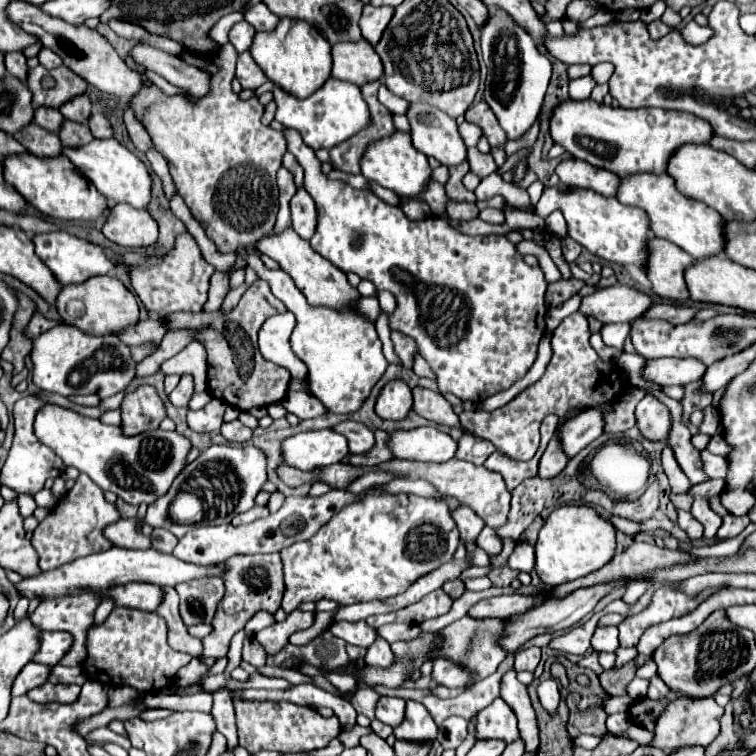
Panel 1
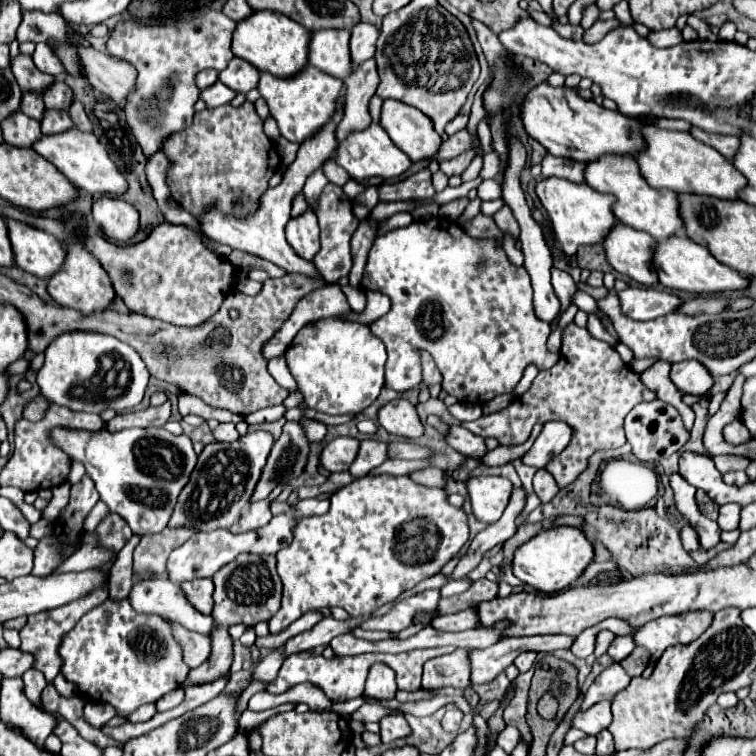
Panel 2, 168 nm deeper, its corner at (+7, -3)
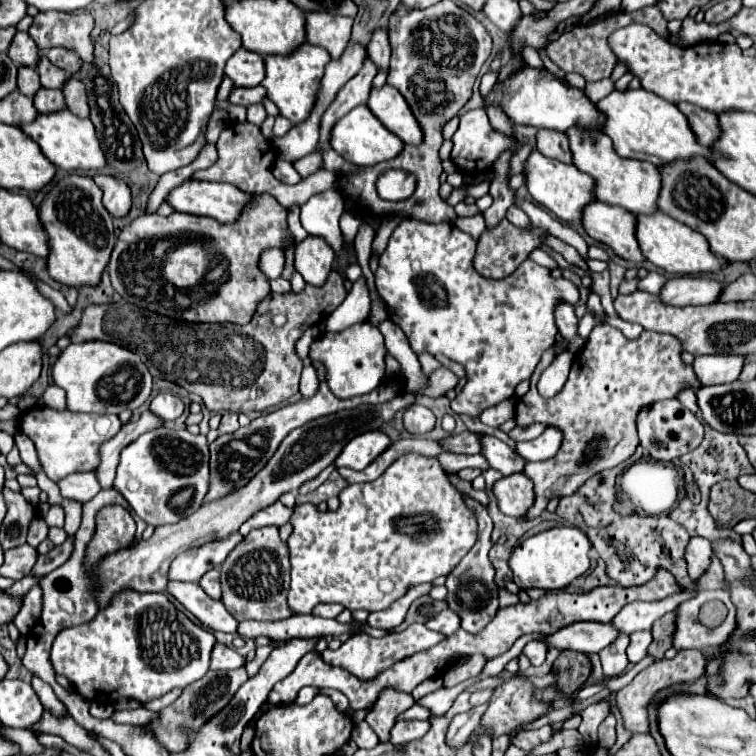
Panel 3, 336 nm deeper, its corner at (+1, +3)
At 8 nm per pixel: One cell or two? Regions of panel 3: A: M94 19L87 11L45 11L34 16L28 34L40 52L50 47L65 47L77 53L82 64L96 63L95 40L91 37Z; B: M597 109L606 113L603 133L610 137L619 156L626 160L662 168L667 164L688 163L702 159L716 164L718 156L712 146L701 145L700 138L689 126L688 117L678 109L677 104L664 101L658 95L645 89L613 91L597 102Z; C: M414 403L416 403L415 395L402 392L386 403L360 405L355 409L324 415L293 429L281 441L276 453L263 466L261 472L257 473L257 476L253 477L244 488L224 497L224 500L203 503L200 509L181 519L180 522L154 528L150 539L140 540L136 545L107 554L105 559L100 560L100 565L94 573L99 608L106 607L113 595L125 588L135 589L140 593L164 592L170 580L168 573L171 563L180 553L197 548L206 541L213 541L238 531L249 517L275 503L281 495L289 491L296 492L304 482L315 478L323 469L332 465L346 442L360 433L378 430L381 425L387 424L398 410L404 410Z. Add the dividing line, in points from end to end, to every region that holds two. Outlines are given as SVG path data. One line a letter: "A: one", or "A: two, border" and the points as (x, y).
A: one
B: one
C: one

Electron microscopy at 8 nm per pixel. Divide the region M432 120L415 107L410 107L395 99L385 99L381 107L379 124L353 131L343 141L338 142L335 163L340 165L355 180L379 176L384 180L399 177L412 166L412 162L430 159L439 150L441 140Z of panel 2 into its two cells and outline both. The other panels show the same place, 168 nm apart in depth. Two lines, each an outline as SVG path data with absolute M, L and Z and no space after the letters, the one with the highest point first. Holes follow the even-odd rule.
M395 99L383 101L378 125L412 162L430 159L442 142L427 115Z
M372 122L370 127L360 131L353 131L347 135L343 141L338 142L335 151L335 163L340 165L351 178L355 180L369 179L369 177L379 176L384 180L399 177L412 166L412 161L405 155L405 152L391 141L387 131Z

